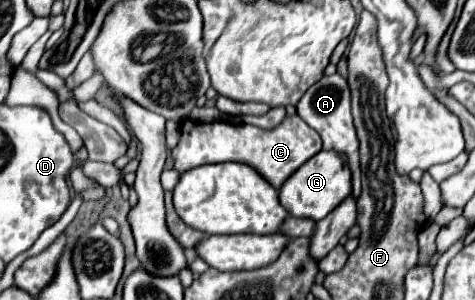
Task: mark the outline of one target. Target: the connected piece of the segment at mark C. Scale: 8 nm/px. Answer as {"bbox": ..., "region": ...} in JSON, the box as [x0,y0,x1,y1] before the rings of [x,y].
{"bbox":[172,115,322,189],"region":[[[298,115],[284,117],[284,121],[274,129],[260,129],[246,123],[230,123],[230,121],[214,121],[214,123],[182,123],[182,135],[178,145],[172,149],[174,169],[184,173],[192,167],[200,167],[204,163],[224,163],[238,161],[254,167],[274,189],[280,189],[282,183],[310,157],[314,157],[322,149],[320,135],[308,127]]]}

